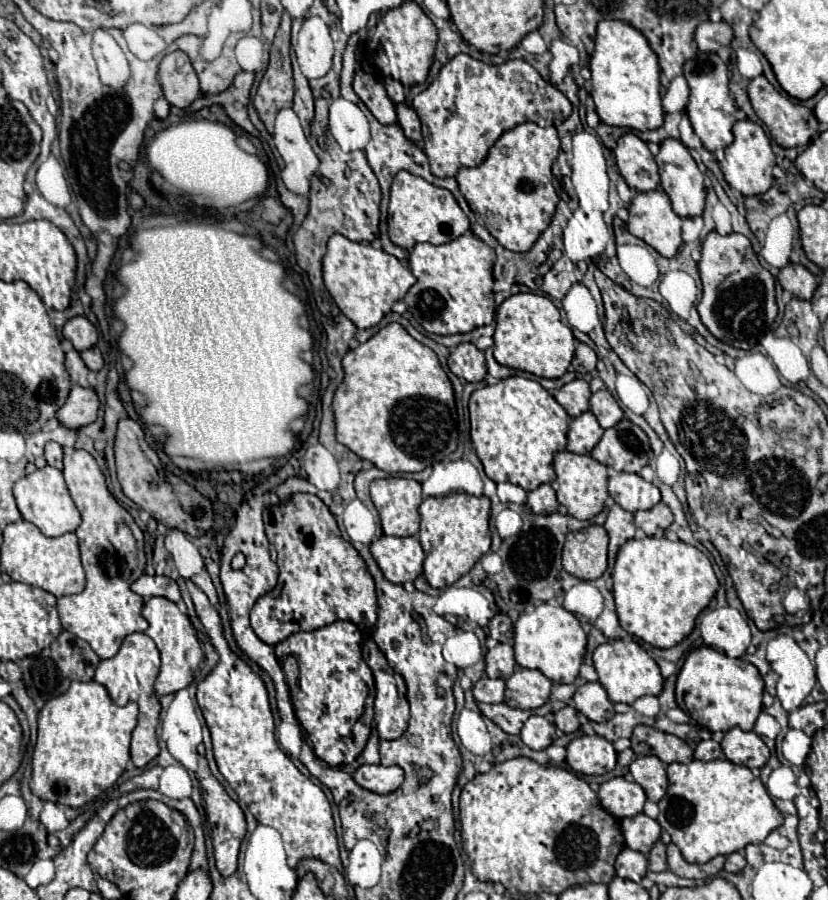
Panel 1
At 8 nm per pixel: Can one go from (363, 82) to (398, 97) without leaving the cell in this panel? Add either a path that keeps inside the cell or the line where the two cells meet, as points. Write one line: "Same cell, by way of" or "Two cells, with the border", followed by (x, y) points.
Two cells, with the border (382, 79), (388, 97), (391, 99), (391, 102), (395, 103), (395, 105)

